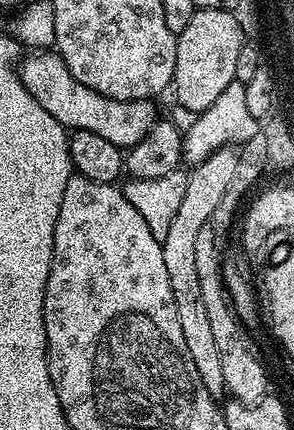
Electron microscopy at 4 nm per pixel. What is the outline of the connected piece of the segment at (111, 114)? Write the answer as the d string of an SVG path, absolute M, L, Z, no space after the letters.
M33 51L28 55L30 57L26 61L24 58L19 65L23 87L27 87L27 91L31 91L31 99L35 99L35 103L39 103L39 107L43 107L43 111L64 125L66 130L86 129L128 151L132 145L139 143L139 139L143 139L143 135L147 135L147 131L151 131L159 119L152 100L116 101L87 87L78 74L69 70L56 51Z

